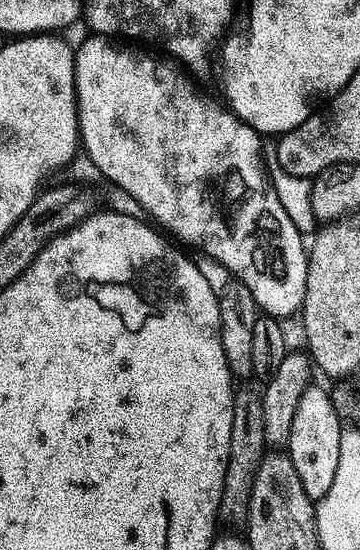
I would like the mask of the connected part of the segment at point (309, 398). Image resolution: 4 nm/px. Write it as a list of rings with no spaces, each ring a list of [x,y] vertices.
[[[310,385],[298,401],[286,454],[292,459],[294,469],[298,469],[302,487],[313,501],[321,499],[330,489],[330,485],[334,485],[334,473],[338,469],[341,430],[342,420],[334,409],[331,394],[325,388],[323,391],[316,385]]]

